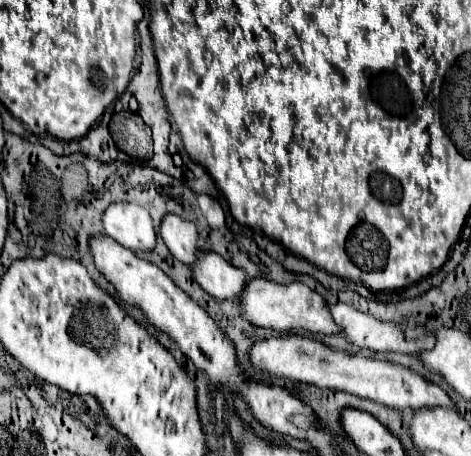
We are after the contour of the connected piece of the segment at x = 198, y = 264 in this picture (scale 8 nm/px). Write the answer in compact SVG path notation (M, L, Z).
M198 251L196 261L190 265L194 281L212 297L220 301L234 301L240 289L248 283L244 269L230 265L214 251Z

